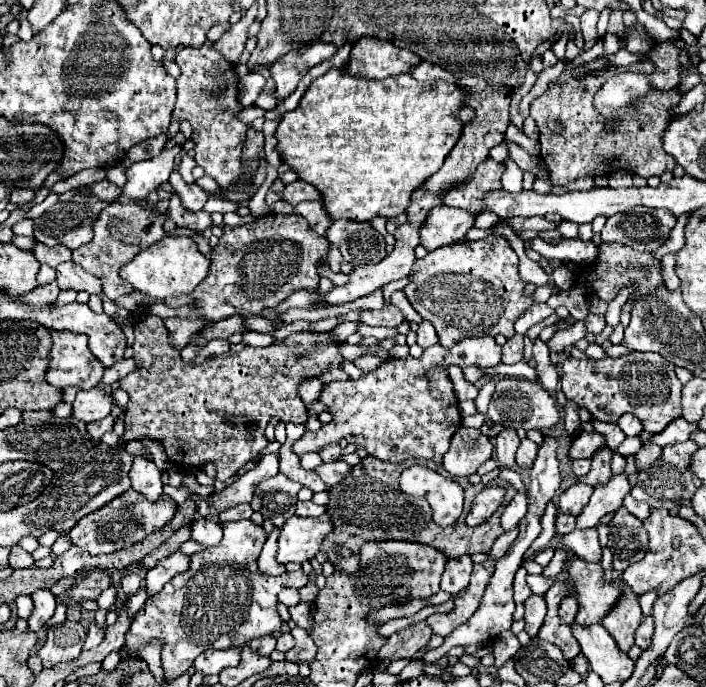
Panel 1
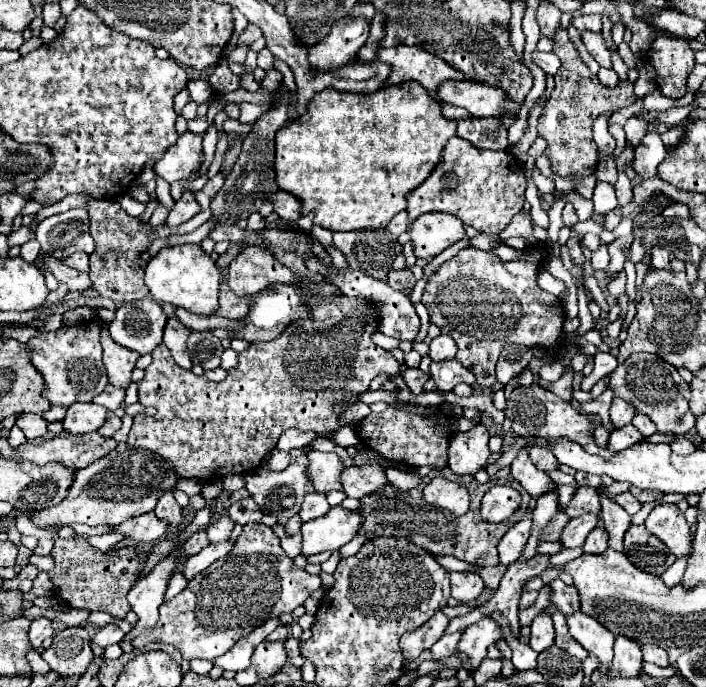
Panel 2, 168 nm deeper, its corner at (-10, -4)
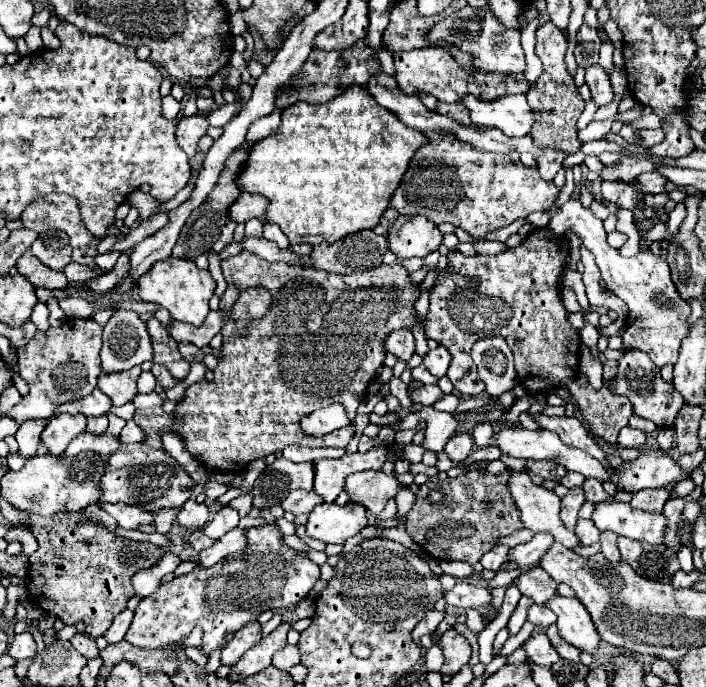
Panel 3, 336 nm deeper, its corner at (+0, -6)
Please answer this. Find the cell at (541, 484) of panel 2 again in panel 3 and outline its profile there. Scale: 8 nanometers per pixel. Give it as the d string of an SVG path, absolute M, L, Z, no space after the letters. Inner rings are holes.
M512 470L510 492L520 510L520 518L528 530L548 532L554 536L554 540L562 542L570 550L582 546L582 542L576 540L576 534L562 524L558 516L560 498L554 492L532 484L530 476L524 470Z

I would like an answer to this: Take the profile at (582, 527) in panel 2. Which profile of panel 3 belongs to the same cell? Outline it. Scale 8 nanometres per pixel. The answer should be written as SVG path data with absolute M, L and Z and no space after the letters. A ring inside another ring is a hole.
M546 532L534 534L534 538L530 542L518 544L508 552L508 562L514 562L518 568L536 566L538 560L542 558L542 552L546 552L546 548L550 548L552 542L554 542L554 538Z

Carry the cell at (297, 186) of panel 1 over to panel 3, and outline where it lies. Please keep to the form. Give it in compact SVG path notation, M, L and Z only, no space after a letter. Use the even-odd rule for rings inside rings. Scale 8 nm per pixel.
M242 194L238 196L238 202L232 204L230 208L230 220L240 224L240 222L248 222L250 218L262 218L266 206L268 206L266 198L254 194Z

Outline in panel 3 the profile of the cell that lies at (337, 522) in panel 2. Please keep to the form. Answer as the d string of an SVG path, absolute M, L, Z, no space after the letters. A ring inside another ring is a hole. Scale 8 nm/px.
M320 504L310 512L306 532L324 544L344 544L366 526L368 518L362 504Z

